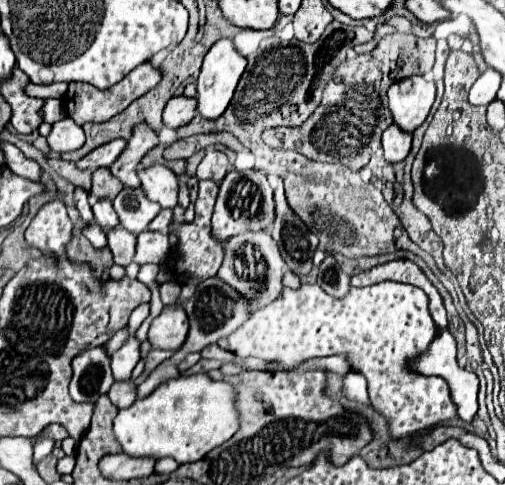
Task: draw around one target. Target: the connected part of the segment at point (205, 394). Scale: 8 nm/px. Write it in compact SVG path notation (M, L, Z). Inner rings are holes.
M206 373L176 377L156 387L146 399L138 399L132 407L118 411L114 435L124 453L132 457L172 457L178 463L200 461L238 431L240 419L234 401L236 389L226 381L214 381Z

